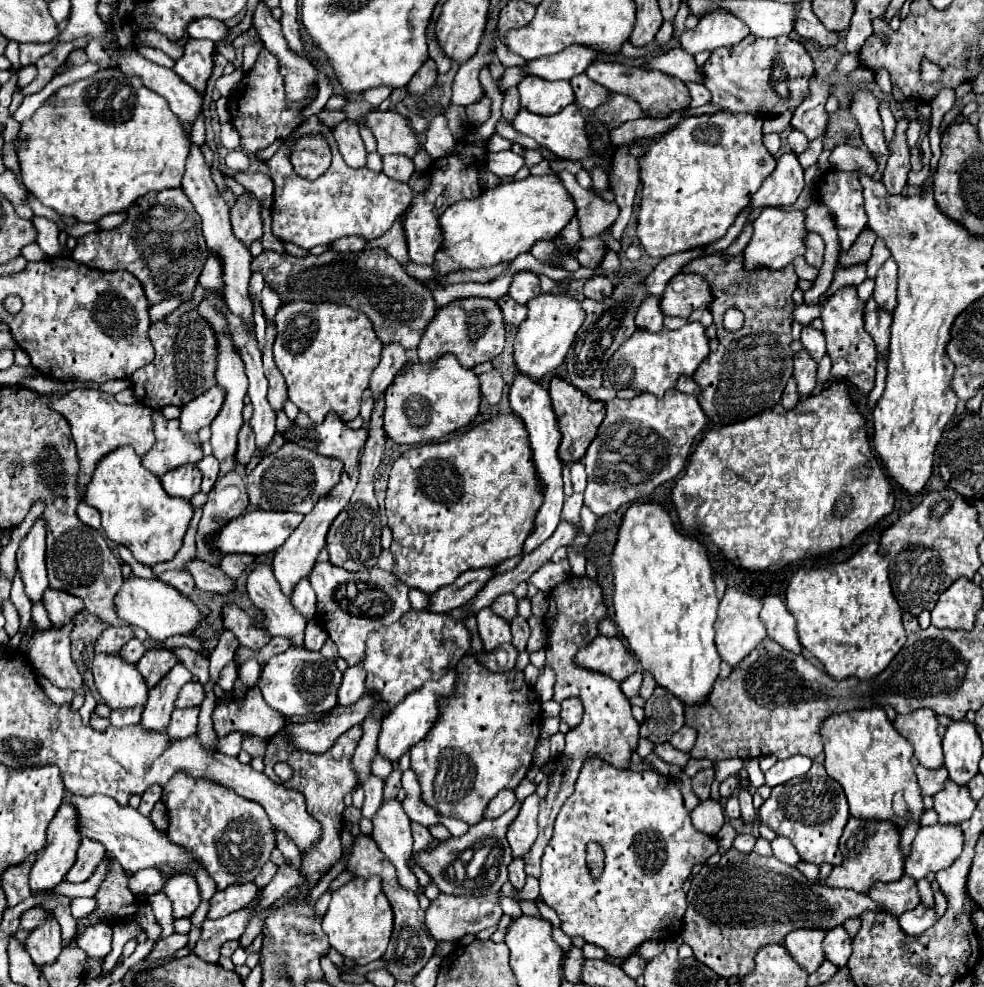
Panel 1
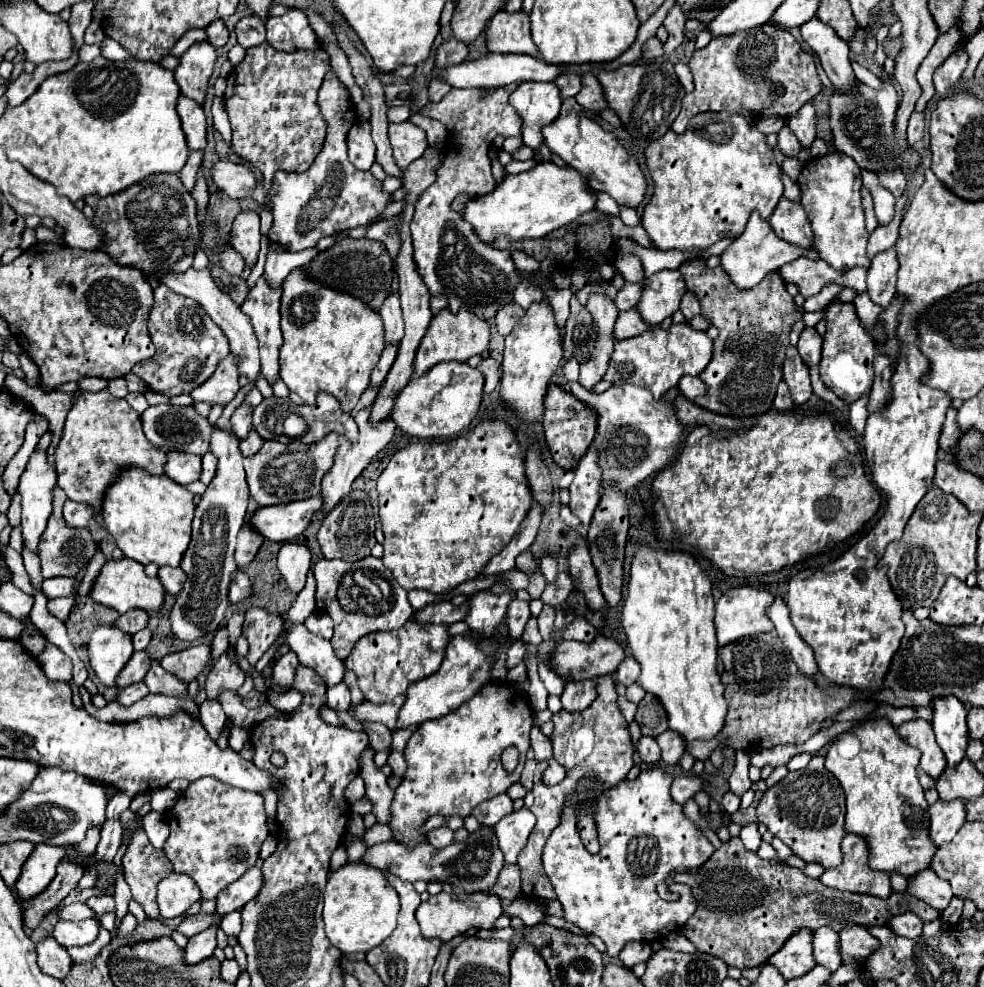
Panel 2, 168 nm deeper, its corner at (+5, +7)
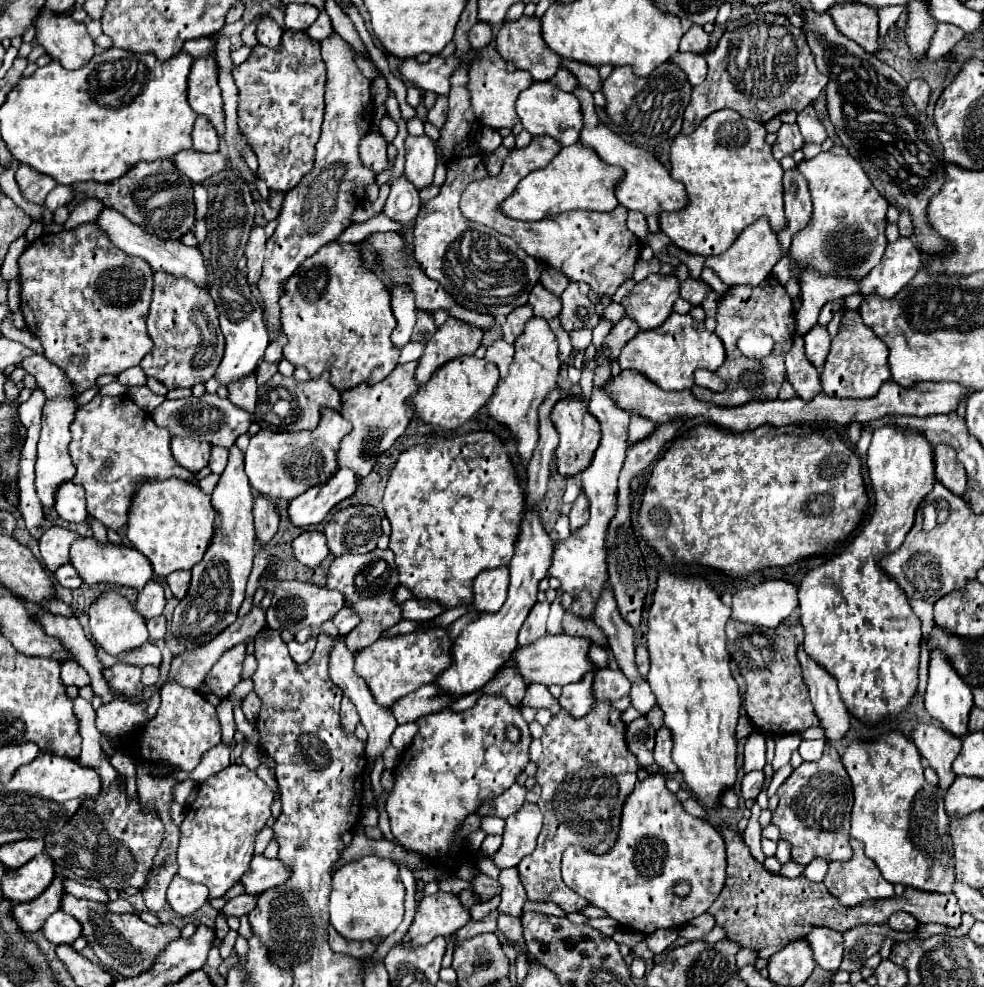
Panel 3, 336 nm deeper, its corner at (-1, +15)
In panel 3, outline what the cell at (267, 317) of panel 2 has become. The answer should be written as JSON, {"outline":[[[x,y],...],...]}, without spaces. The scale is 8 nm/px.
{"outline":[[[332,33],[328,39],[320,41],[322,45],[322,59],[328,69],[328,81],[326,81],[326,113],[324,113],[324,123],[322,123],[322,135],[320,141],[316,143],[316,161],[314,167],[302,177],[302,181],[296,185],[296,189],[288,191],[282,203],[282,213],[278,217],[278,227],[274,235],[266,243],[266,259],[264,259],[264,269],[262,269],[262,279],[258,283],[260,295],[264,299],[264,315],[266,315],[266,327],[268,335],[276,337],[276,329],[280,329],[280,293],[282,293],[282,283],[296,273],[300,263],[316,253],[322,245],[338,239],[338,235],[350,225],[350,217],[354,207],[364,199],[364,189],[372,181],[376,181],[376,173],[370,169],[364,169],[360,155],[358,155],[358,145],[364,139],[364,135],[370,131],[370,121],[366,117],[366,109],[370,105],[370,79],[362,75],[362,71],[356,67],[354,51],[350,43],[346,43],[340,35]]]}

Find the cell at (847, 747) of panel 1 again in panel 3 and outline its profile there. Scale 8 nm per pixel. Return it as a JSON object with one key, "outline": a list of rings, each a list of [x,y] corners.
{"outline":[[[892,731],[872,743],[852,743],[842,761],[854,785],[850,835],[864,843],[884,879],[928,893],[952,893],[956,873],[944,797],[924,779],[912,739]]]}

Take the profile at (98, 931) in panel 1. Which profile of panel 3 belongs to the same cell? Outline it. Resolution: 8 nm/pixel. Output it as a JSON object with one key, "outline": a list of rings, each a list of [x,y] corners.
{"outline":[[[64,911],[52,913],[46,919],[46,923],[42,925],[44,937],[50,943],[54,943],[54,945],[62,945],[62,943],[68,943],[70,945],[74,939],[80,937],[80,931],[82,931],[80,929],[80,923],[72,915],[68,915]]]}

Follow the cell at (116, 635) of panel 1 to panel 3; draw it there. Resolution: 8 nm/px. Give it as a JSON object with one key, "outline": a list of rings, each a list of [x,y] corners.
{"outline":[[[158,579],[148,581],[148,585],[144,585],[144,589],[138,593],[138,601],[136,601],[136,611],[146,617],[152,619],[156,615],[162,615],[162,609],[166,605],[164,599],[164,587]]]}

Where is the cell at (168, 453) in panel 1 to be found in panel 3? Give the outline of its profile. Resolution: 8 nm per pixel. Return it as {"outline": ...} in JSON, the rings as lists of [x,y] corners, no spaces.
{"outline":[[[204,393],[202,397],[188,397],[188,399],[178,399],[178,401],[166,399],[162,405],[158,405],[152,411],[152,419],[158,427],[166,427],[172,437],[200,439],[212,445],[222,445],[226,449],[234,445],[238,435],[248,433],[252,425],[252,413],[234,405],[230,399],[220,399],[216,393],[214,395]]]}

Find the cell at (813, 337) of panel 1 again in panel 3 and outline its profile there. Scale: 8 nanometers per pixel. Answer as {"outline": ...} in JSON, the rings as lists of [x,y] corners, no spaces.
{"outline":[[[812,327],[806,335],[804,335],[804,341],[806,341],[806,357],[808,361],[814,365],[814,367],[822,367],[826,357],[828,357],[828,351],[830,351],[830,335],[826,331],[826,327]]]}

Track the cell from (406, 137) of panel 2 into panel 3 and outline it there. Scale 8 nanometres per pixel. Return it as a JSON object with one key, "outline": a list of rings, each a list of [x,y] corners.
{"outline":[[[408,135],[408,139],[406,139],[406,169],[404,169],[404,177],[418,191],[422,191],[424,187],[432,185],[436,163],[438,163],[438,159],[436,159],[434,141],[428,135],[422,135],[422,137]]]}

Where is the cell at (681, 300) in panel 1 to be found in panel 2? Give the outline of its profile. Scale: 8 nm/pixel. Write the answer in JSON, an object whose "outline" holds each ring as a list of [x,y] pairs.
{"outline":[[[660,271],[644,281],[642,299],[636,307],[642,311],[642,319],[656,327],[678,311],[684,293],[686,283],[678,271]]]}

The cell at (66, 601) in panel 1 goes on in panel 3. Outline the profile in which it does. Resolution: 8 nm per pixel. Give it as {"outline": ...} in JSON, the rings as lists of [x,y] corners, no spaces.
{"outline":[[[70,563],[62,565],[62,567],[54,573],[54,577],[56,577],[56,581],[58,581],[62,587],[68,587],[68,589],[78,589],[78,587],[82,585],[80,575],[76,573],[76,569],[74,569]]]}

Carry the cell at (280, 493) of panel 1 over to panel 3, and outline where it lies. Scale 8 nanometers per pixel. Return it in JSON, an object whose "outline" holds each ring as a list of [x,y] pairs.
{"outline":[[[322,409],[320,425],[312,431],[296,431],[296,433],[274,433],[268,429],[260,429],[248,445],[246,451],[246,475],[250,485],[266,497],[282,497],[292,499],[310,489],[312,485],[320,485],[332,477],[338,469],[338,449],[340,441],[352,431],[350,421],[346,421],[334,409]]]}

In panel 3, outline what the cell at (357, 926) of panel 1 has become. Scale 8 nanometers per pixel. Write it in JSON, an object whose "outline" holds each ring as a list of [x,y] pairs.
{"outline":[[[362,857],[340,867],[332,875],[330,923],[344,939],[384,939],[392,935],[404,919],[404,885],[398,877],[398,865],[380,857]]]}

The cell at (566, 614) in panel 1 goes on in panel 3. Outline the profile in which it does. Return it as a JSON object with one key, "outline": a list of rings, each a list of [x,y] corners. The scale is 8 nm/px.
{"outline":[[[598,701],[598,715],[592,711],[588,717],[582,717],[580,721],[568,717],[564,709],[554,717],[546,727],[542,741],[542,755],[538,759],[538,773],[536,779],[542,787],[542,795],[538,799],[538,807],[544,813],[544,827],[538,835],[538,845],[532,855],[524,857],[518,865],[520,881],[528,893],[530,901],[554,901],[558,903],[566,913],[578,913],[582,908],[589,905],[587,900],[570,890],[561,877],[561,859],[564,849],[568,845],[580,845],[586,851],[594,851],[596,855],[608,853],[620,831],[620,817],[622,807],[626,803],[626,797],[632,793],[636,783],[636,757],[628,753],[624,747],[624,723],[620,721],[620,713],[610,707],[610,703]]]}

